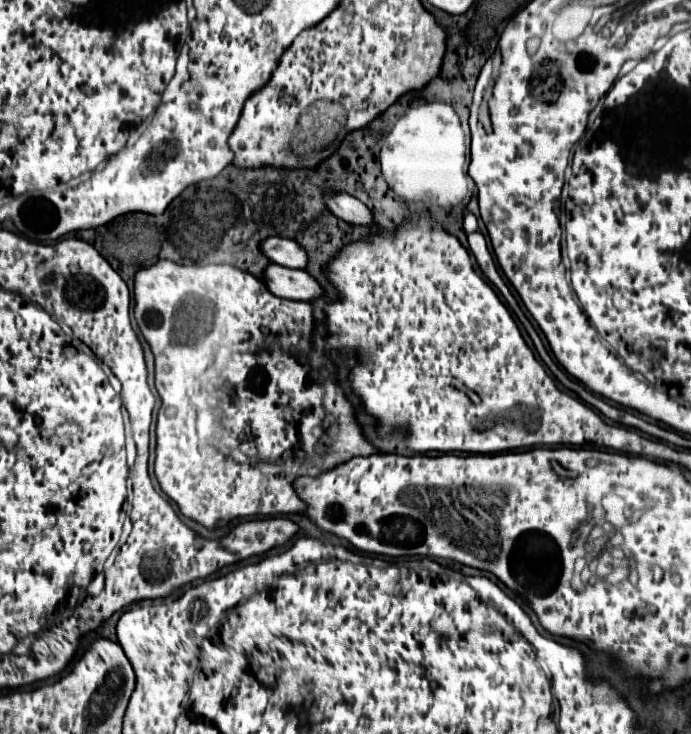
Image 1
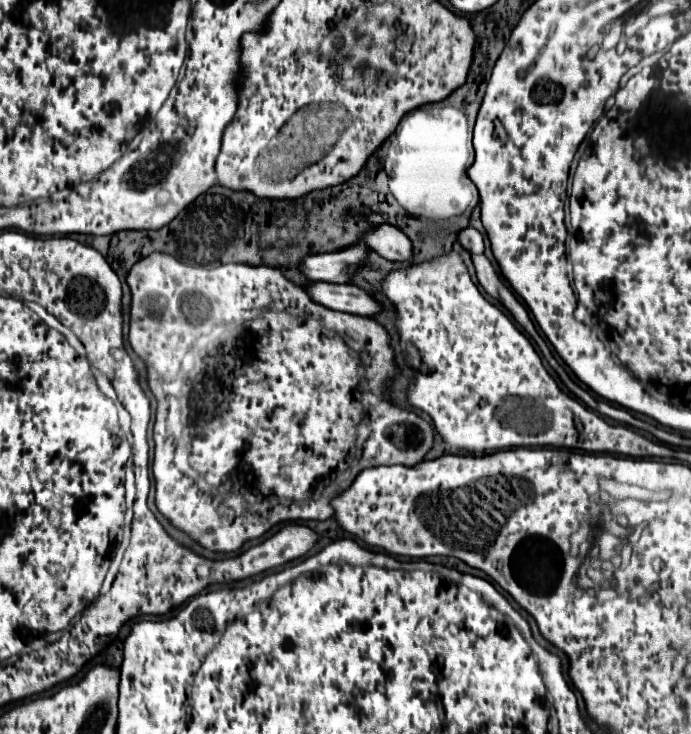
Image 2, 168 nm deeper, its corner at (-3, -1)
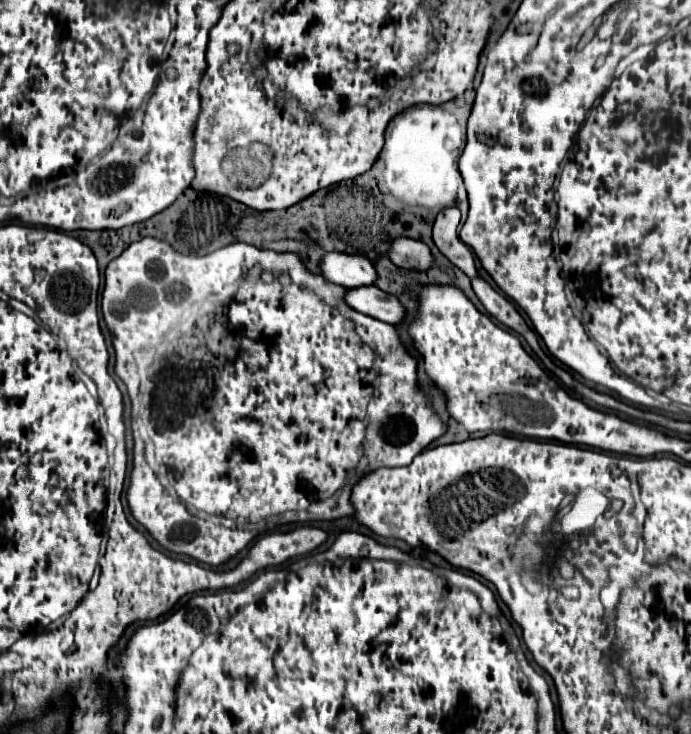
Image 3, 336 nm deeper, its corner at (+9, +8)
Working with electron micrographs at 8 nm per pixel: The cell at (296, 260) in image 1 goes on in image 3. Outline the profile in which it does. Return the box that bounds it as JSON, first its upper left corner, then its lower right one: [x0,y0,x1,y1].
[320,253,376,287]

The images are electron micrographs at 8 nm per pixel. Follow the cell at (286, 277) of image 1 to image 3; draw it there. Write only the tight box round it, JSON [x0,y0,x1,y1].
[346,285,406,325]

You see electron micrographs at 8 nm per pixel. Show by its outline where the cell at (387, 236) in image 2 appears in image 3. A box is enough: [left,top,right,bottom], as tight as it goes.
[390,239,434,271]

